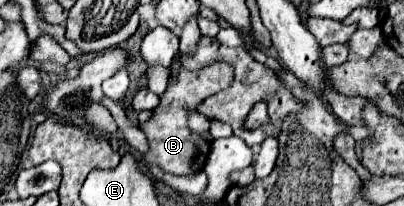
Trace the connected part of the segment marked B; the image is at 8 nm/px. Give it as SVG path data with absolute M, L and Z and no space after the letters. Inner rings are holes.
M177 58L175 62L179 66L177 80L167 86L167 90L161 94L159 106L153 110L153 116L145 124L139 124L139 128L145 132L151 146L149 154L143 158L145 164L157 164L165 172L171 172L176 176L187 176L203 170L211 150L211 142L207 138L189 130L187 114L189 110L195 110L207 96L213 96L215 92L231 84L231 68L227 68L227 64L213 64L205 70L191 72L181 64L181 58Z

